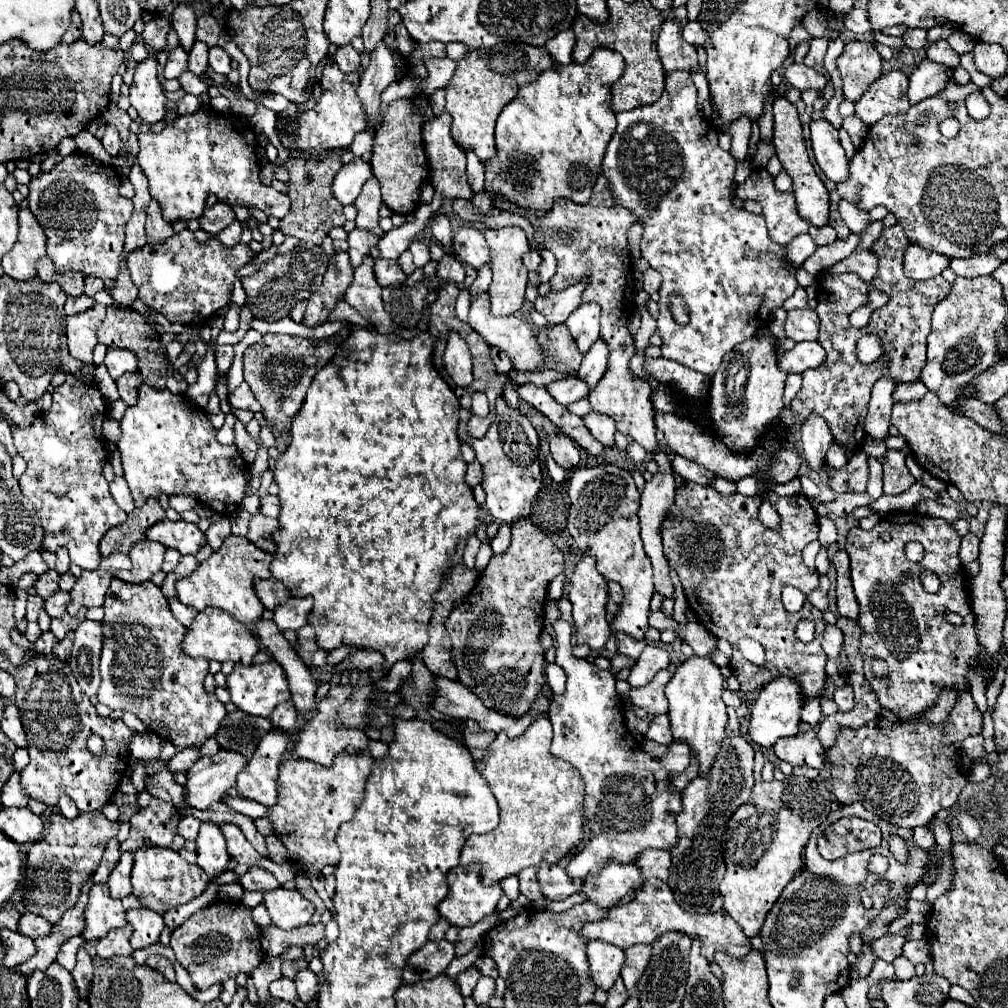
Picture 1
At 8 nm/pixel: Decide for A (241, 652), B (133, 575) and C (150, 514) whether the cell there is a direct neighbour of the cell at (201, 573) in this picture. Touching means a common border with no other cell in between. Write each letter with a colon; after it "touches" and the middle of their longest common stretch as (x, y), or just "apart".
A: touches (228, 614)
B: apart
C: apart

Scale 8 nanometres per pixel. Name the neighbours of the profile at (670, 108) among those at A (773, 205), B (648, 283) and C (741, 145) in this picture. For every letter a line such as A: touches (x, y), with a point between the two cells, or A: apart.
A: touches (768, 233)
B: touches (660, 274)
C: touches (732, 156)

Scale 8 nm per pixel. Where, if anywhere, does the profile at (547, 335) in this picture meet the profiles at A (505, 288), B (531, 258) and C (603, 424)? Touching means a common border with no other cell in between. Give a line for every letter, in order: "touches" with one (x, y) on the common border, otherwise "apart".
A: apart
B: apart
C: apart

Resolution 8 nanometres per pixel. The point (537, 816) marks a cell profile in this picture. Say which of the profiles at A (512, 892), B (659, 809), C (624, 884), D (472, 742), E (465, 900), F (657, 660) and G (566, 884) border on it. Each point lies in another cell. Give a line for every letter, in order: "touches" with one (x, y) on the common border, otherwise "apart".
A: touches (508, 875)
B: touches (571, 765)
C: apart
D: touches (487, 748)
E: touches (479, 872)
F: apart
G: touches (546, 861)

